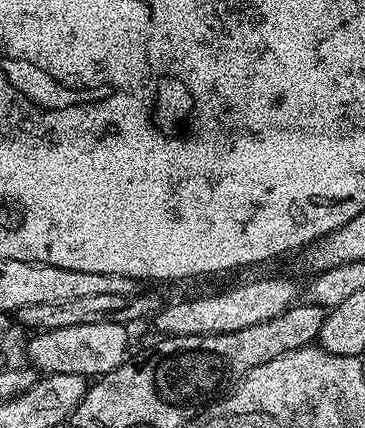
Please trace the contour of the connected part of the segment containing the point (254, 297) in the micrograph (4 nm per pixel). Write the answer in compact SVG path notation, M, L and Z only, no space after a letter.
M256 278L253 282L208 294L205 298L188 298L173 306L165 305L156 315L154 325L157 335L169 338L238 332L242 328L250 328L250 324L262 324L266 320L274 320L274 316L282 316L291 306L297 305L299 294L301 297L301 287L299 290L288 278Z

